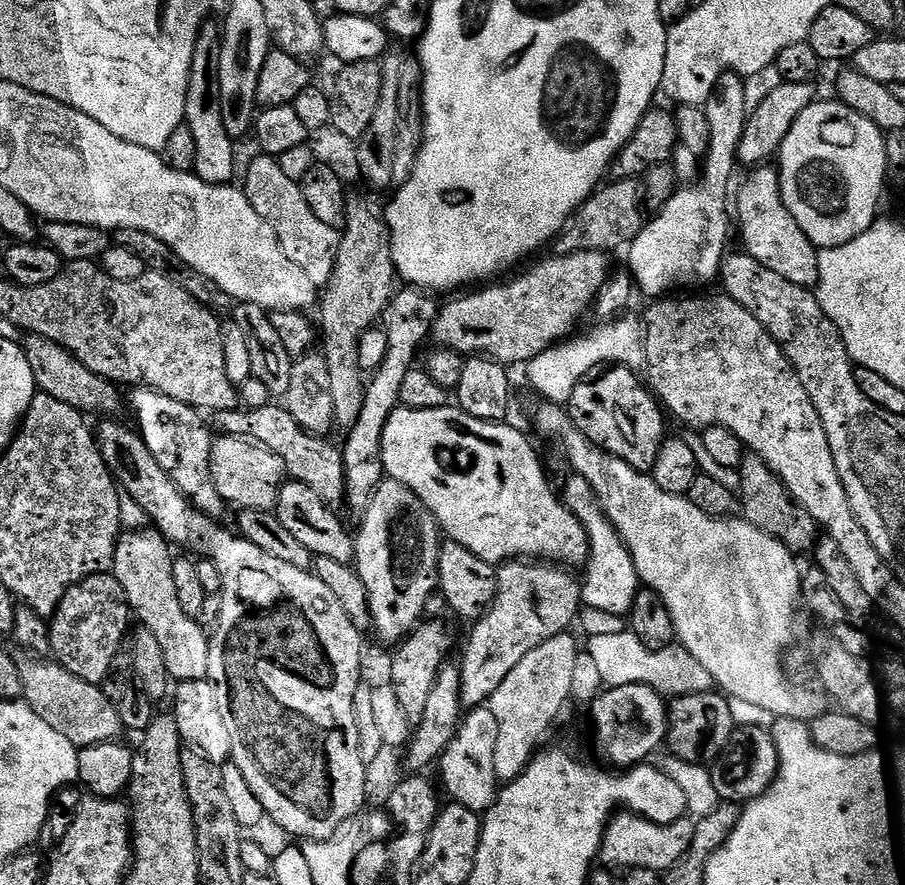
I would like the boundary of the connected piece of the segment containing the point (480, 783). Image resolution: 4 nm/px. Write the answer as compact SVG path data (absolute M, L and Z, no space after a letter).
M481 706L478 708L473 708L471 711L467 713L467 716L461 721L460 729L457 730L456 736L450 742L450 746L447 748L444 753L441 754L439 761L438 761L438 769L440 768L440 780L439 783L442 785L444 783L444 788L448 791L447 799L454 804L461 804L462 806L466 806L466 810L474 810L478 813L485 813L488 811L489 808L492 807L493 804L496 802L496 797L498 795L498 781L496 775L494 774L494 749L496 743L498 742L498 721L495 720L494 714L492 713L491 707L488 706Z

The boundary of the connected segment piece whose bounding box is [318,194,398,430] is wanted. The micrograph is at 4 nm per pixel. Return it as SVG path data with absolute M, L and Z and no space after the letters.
M355 194L349 195L348 197L346 206L346 222L344 223L340 233L340 242L338 254L335 256L334 270L332 271L331 278L328 280L328 283L323 289L318 306L318 309L320 308L320 324L318 320L318 328L319 331L320 328L322 331L324 331L324 348L322 347L322 355L324 357L324 361L326 362L326 366L330 370L330 394L332 397L334 397L334 418L336 419L335 427L337 429L341 428L341 430L347 430L354 426L354 422L358 422L358 414L362 411L364 389L366 387L366 380L360 371L360 363L358 362L358 342L362 338L364 331L366 331L367 328L373 327L373 325L375 325L377 321L381 319L386 305L388 305L395 293L396 288L394 286L394 282L396 283L398 273L393 262L393 256L388 242L387 225L383 222L381 217L380 219L376 218L373 210L368 206L367 202L362 200L360 197L355 196Z

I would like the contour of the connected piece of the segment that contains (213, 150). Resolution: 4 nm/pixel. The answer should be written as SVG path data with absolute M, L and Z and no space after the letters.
M212 23L203 24L198 34L198 42L190 66L192 77L188 80L184 123L188 125L190 134L194 134L194 143L197 148L194 157L194 174L202 178L202 182L232 184L236 176L237 145L232 135L226 130L226 122L222 118L220 79L218 78L218 66L222 66L222 28L219 23Z

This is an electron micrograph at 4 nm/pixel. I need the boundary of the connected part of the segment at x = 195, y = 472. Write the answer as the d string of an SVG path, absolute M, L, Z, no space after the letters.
M149 388L131 389L127 393L126 404L128 408L132 407L136 415L135 427L146 442L150 454L154 454L154 462L166 470L174 486L178 486L178 490L192 501L199 512L220 518L226 511L226 505L210 474L210 450L214 432L208 429L207 422L203 420L205 417L197 409L186 406L186 402L178 402L178 398L166 398L166 394L158 394Z

